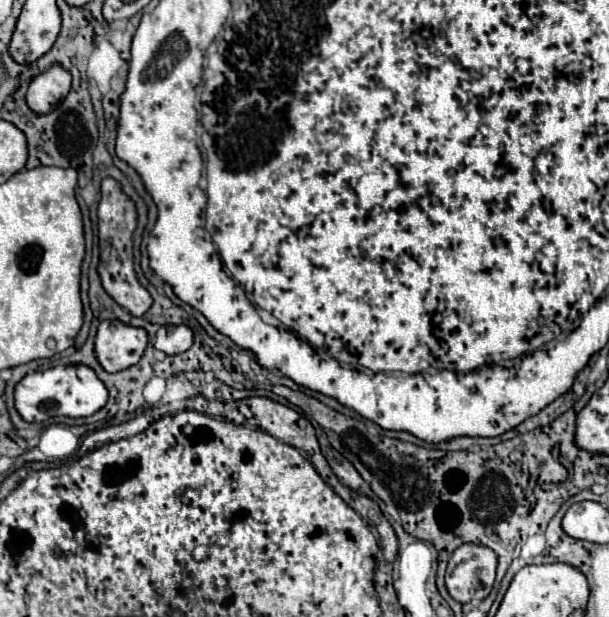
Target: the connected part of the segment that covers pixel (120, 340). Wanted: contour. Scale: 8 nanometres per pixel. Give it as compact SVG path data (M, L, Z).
M106 320L98 326L94 352L100 366L114 374L134 366L148 344L148 334L142 328L126 326L120 320Z

